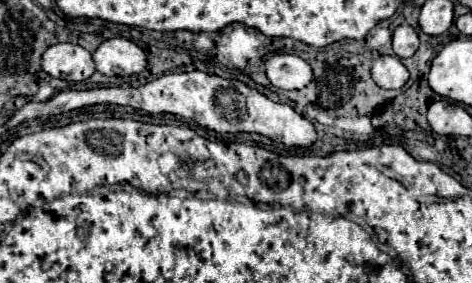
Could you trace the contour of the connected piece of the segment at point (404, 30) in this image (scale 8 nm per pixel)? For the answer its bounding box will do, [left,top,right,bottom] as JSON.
[392,25,420,57]

